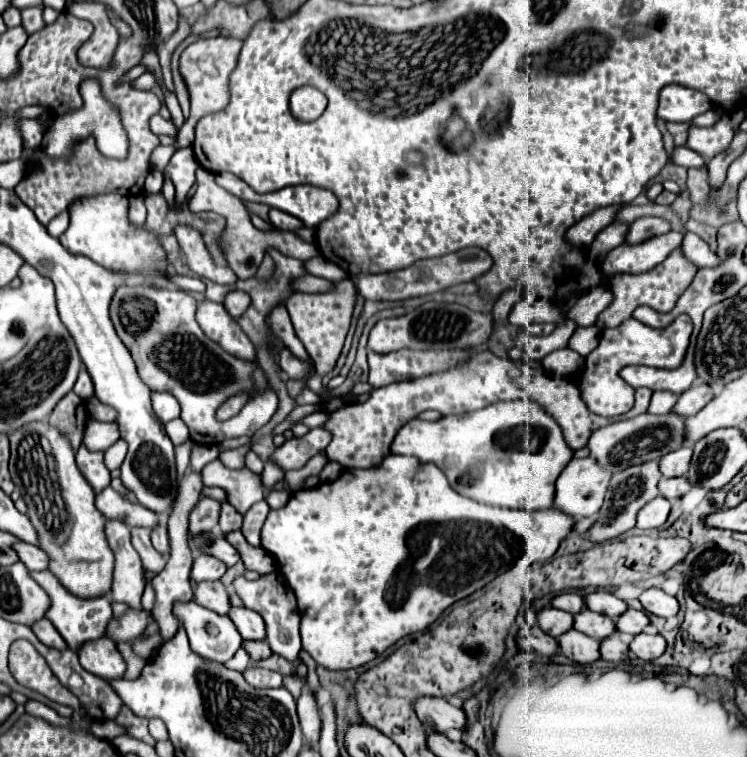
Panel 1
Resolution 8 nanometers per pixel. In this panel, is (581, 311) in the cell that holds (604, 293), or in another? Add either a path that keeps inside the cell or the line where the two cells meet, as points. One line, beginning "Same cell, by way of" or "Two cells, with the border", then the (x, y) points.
Same cell, by way of (592, 309)

